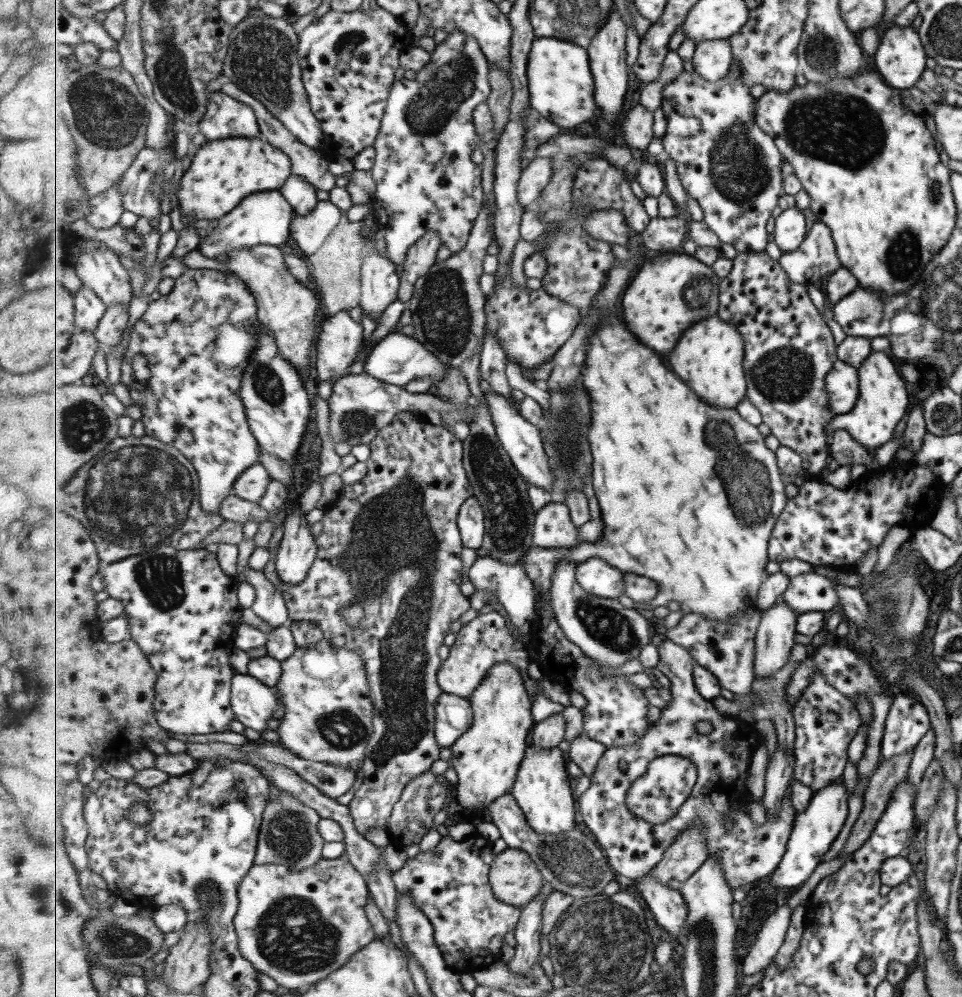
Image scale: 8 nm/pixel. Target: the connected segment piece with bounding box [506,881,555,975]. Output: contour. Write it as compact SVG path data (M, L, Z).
M545 881L541 894L521 909L522 916L514 932L517 942L515 956L506 964L510 971L526 975L536 966L537 957L541 954L541 933L544 926L545 901L543 902L543 899L549 898L554 891L550 882Z

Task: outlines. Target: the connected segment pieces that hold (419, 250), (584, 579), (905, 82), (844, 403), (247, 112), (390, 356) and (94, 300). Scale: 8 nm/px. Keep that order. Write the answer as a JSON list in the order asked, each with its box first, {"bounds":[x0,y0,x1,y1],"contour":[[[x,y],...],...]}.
[{"bounds":[398,230,441,304],"contour":[[[430,230],[410,249],[408,258],[404,262],[404,271],[400,276],[402,283],[398,292],[398,300],[407,304],[413,298],[416,282],[429,273],[430,268],[437,262],[437,252],[441,245],[440,234]]]},{"bounds":[576,557,626,599],"contour":[[[597,557],[578,563],[576,570],[578,583],[587,592],[612,599],[626,594],[624,574],[606,560]]]},{"bounds":[871,26,928,90],"contour":[[[897,26],[885,29],[875,56],[871,58],[871,68],[876,70],[885,84],[898,90],[914,86],[928,63],[918,34],[911,30],[899,30]]]},{"bounds":[824,360,859,414],"contour":[[[836,360],[824,379],[827,389],[829,414],[846,414],[859,399],[858,370],[846,362]]]},{"bounds":[196,90,261,141],"contour":[[[223,90],[211,94],[208,114],[196,129],[209,141],[261,137],[254,108]]]},{"bounds":[364,330,455,387],"contour":[[[407,330],[391,332],[380,342],[376,343],[364,362],[364,372],[386,382],[387,384],[404,387],[416,378],[433,377],[434,386],[438,386],[444,379],[446,372],[455,367],[437,358],[424,344],[421,344],[413,334]]]},{"bounds":[75,286,108,332],"contour":[[[83,286],[75,294],[77,307],[77,326],[79,330],[94,332],[105,316],[108,306],[105,301],[91,288]]]}]

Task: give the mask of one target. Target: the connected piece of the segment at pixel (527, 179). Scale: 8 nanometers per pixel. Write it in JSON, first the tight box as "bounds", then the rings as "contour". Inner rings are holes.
{"bounds":[518,157,554,208],"contour":[[[536,157],[522,172],[518,184],[519,204],[524,208],[533,205],[542,197],[543,189],[551,182],[554,175],[554,160],[551,157]]]}

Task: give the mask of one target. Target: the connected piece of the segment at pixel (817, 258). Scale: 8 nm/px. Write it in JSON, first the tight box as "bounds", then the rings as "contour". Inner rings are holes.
{"bounds":[779,219,841,286],"contour":[[[812,219],[801,246],[794,252],[782,252],[779,261],[793,281],[812,286],[819,284],[823,274],[831,274],[841,267],[829,228],[816,219]]]}

